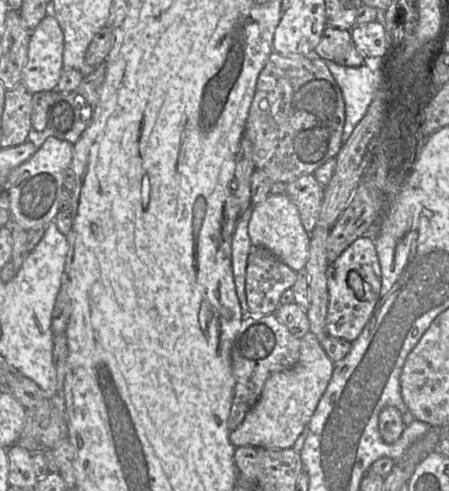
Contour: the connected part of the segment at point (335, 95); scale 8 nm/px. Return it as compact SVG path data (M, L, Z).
M273 51L258 76L243 132L252 143L256 169L264 171L273 182L286 184L303 175L313 174L341 150L344 124L345 103L342 92L326 62L316 53L281 55Z

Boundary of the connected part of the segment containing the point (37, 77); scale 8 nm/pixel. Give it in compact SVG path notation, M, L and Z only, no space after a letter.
M52 15L32 31L21 83L32 94L57 89L63 68L64 35Z

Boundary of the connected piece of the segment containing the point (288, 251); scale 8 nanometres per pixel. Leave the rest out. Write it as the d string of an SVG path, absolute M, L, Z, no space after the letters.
M286 193L279 195L270 194L262 203L254 206L248 224L248 233L252 245L268 249L295 272L305 269L310 253L310 234L303 227L297 206Z

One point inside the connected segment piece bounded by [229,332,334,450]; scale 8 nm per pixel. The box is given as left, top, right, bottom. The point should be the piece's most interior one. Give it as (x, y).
(288, 400)

